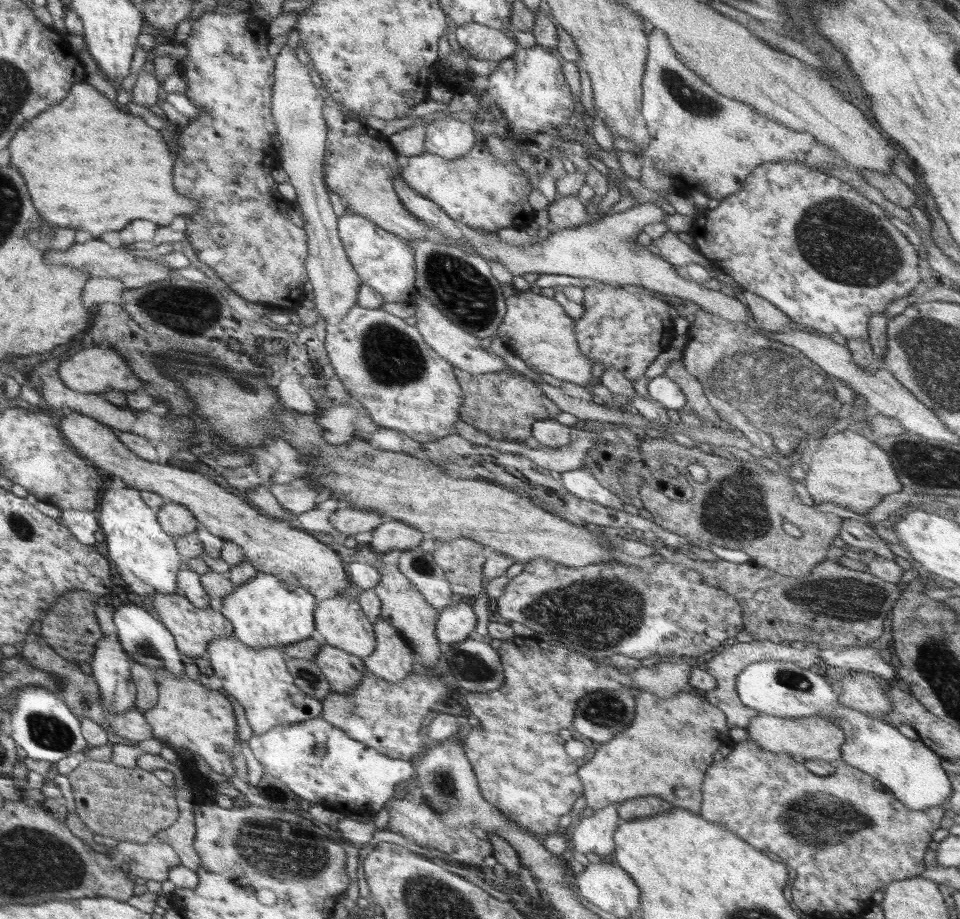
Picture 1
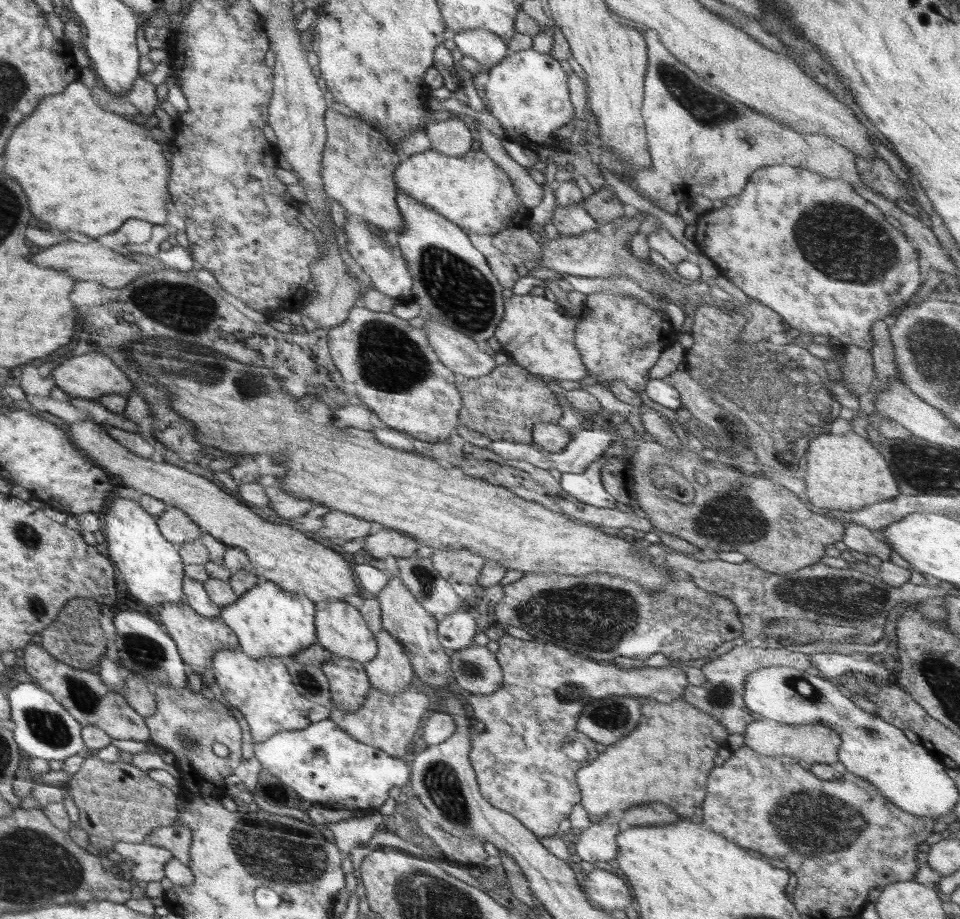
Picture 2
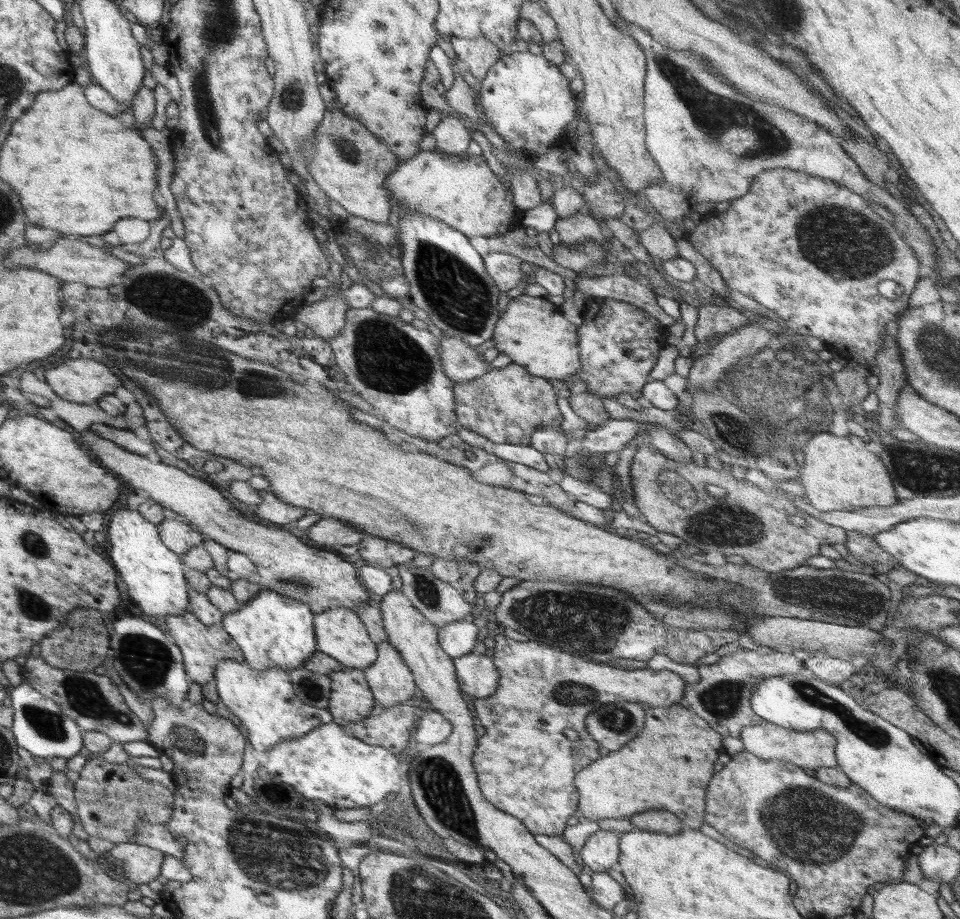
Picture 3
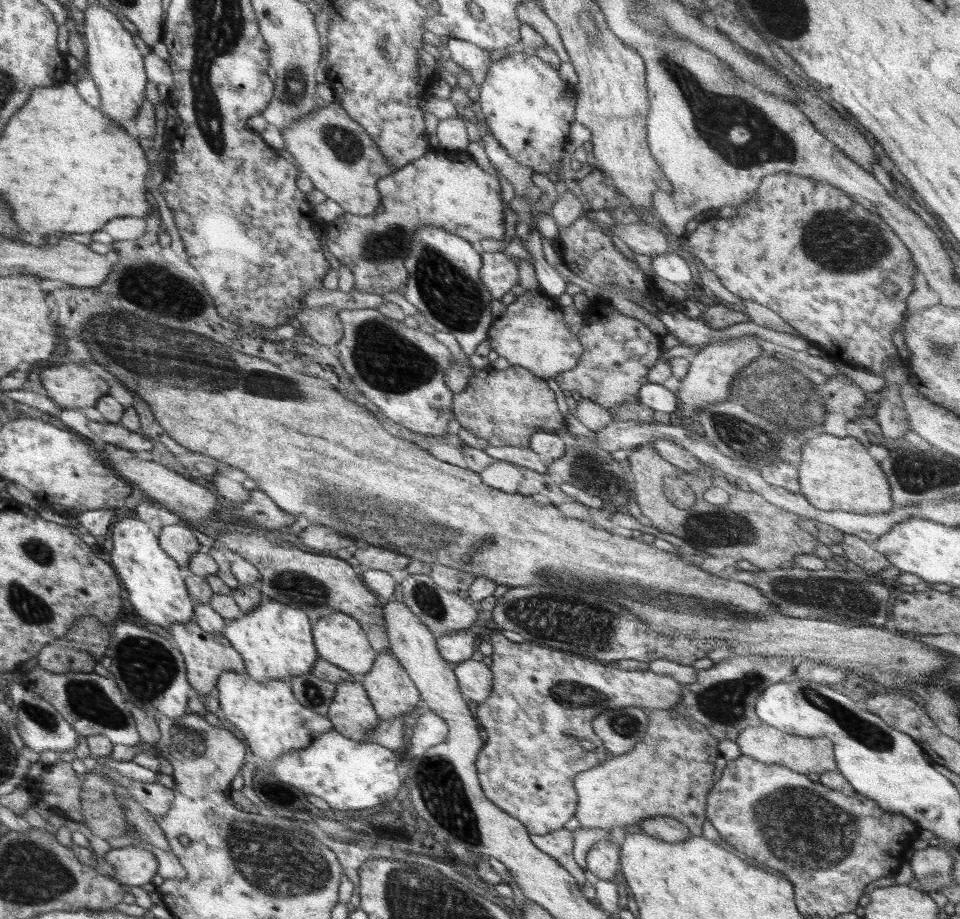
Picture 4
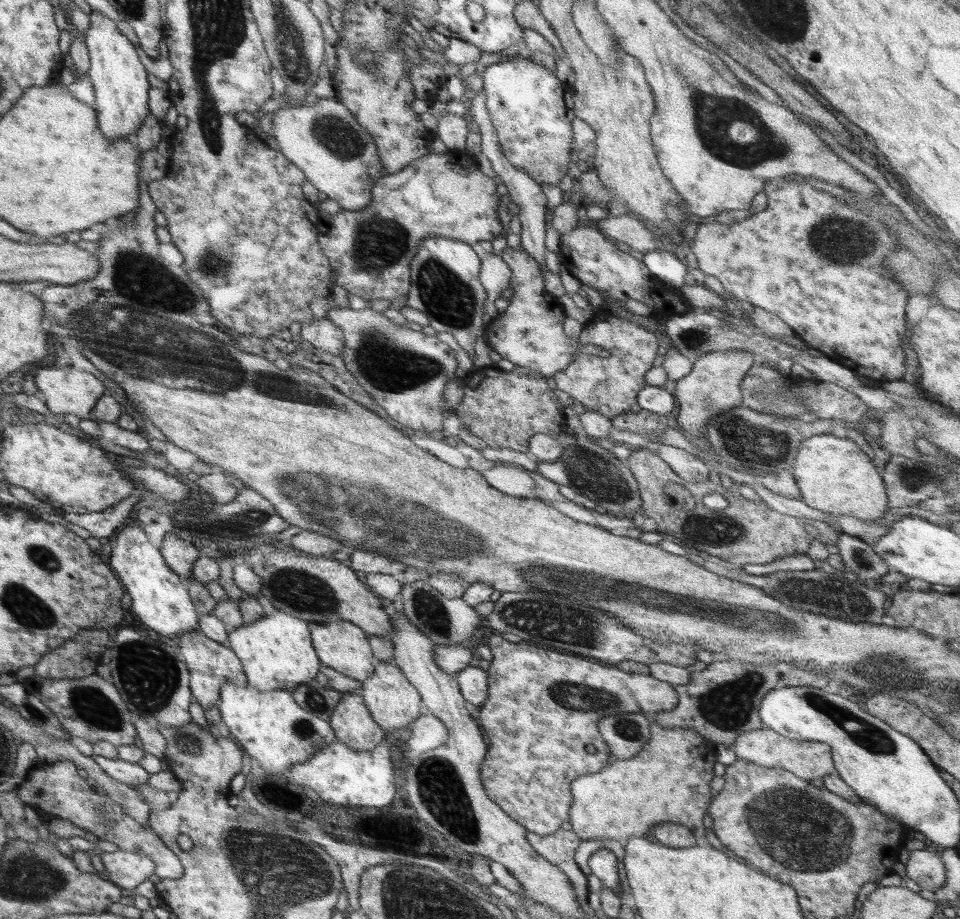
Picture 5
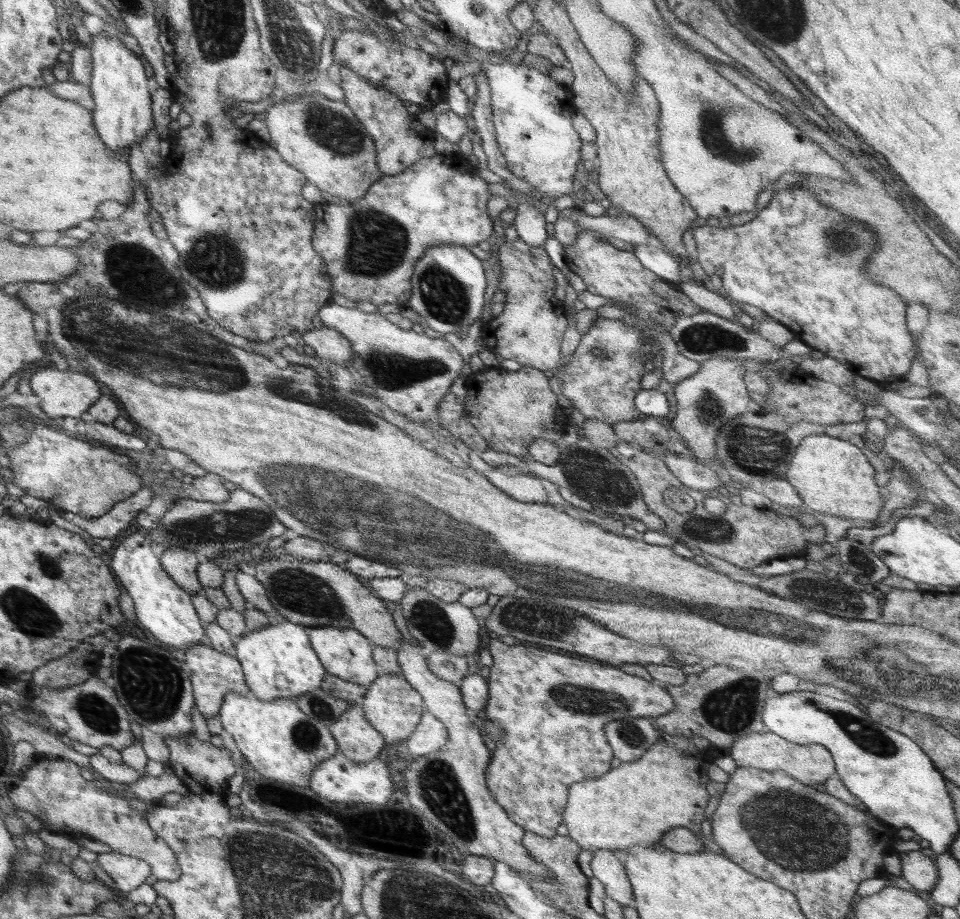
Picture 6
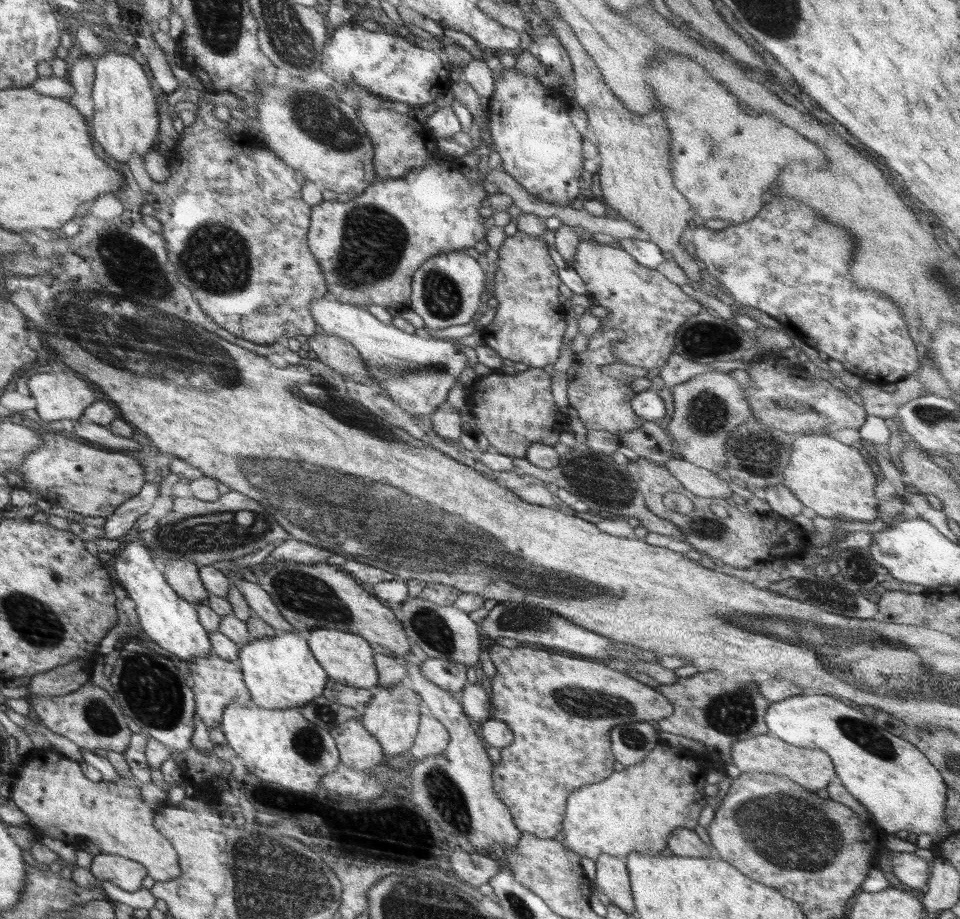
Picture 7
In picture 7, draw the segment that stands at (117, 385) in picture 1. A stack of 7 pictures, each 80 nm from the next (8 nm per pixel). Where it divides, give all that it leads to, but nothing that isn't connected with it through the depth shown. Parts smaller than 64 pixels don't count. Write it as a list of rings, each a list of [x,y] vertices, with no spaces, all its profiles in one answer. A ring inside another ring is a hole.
[[[69,370],[60,374],[38,373],[27,385],[36,401],[36,412],[48,422],[63,418],[78,420],[97,402],[90,382]]]

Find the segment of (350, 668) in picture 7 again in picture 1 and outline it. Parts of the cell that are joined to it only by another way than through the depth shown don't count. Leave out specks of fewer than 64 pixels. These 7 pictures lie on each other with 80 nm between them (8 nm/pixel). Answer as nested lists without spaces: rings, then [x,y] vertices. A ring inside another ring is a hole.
[[[334,596],[328,600],[322,600],[316,608],[316,630],[319,638],[336,648],[342,648],[346,652],[365,659],[370,656],[377,645],[373,623],[368,620],[361,606],[354,599]]]

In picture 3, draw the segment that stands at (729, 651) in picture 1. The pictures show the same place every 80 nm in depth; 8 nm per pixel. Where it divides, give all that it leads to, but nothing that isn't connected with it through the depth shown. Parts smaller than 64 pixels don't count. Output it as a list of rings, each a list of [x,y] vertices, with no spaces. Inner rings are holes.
[[[740,648],[736,653],[720,657],[713,665],[700,665],[700,680],[686,686],[678,703],[705,720],[722,736],[739,738],[744,727],[756,726],[763,721],[751,710],[752,693],[758,685],[769,676],[799,673],[805,668],[802,657],[794,652],[771,651],[762,654],[759,650]]]

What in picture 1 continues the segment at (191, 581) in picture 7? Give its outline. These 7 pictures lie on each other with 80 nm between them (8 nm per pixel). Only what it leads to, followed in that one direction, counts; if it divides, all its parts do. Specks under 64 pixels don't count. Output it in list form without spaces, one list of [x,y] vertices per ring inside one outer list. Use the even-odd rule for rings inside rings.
[[[168,501],[158,511],[159,523],[162,525],[164,532],[172,536],[196,532],[196,529],[200,526],[196,517],[183,504]]]

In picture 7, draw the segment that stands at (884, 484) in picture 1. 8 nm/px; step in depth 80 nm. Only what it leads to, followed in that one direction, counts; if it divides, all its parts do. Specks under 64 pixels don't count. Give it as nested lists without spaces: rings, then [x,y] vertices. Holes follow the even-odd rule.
[[[830,434],[800,435],[792,441],[792,452],[783,469],[784,487],[816,514],[844,521],[870,522],[878,516],[880,501],[874,497],[876,476],[860,451]]]

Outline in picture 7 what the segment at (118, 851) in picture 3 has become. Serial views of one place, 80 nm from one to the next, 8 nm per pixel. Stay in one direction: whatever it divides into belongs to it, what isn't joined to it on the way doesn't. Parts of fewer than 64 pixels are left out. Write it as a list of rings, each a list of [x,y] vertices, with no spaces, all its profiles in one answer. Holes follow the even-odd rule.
[[[110,854],[94,856],[90,870],[99,885],[102,881],[110,881],[127,892],[139,890],[142,887],[142,881],[148,876],[144,865],[127,857]]]

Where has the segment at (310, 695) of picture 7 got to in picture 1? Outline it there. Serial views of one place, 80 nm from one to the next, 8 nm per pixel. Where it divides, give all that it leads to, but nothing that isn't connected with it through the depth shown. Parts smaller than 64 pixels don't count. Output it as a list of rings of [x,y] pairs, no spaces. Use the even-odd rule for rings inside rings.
[[[258,571],[254,578],[251,578],[248,582],[240,586],[236,586],[226,598],[222,598],[223,603],[220,613],[224,614],[224,617],[228,618],[234,625],[234,635],[240,642],[252,648],[273,646],[274,648],[282,649],[281,646],[294,644],[299,640],[306,640],[312,637],[312,632],[314,632],[314,604],[316,604],[316,599],[303,586],[293,586],[293,584],[287,584],[283,580],[280,580],[279,576]]]

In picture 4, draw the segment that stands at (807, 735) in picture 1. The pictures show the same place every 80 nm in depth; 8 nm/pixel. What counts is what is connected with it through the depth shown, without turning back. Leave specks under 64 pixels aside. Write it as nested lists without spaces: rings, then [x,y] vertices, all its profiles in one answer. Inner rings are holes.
[[[761,721],[760,726],[740,732],[736,741],[742,755],[751,756],[764,764],[782,764],[805,775],[838,770],[833,755],[833,742],[825,736],[794,736]]]

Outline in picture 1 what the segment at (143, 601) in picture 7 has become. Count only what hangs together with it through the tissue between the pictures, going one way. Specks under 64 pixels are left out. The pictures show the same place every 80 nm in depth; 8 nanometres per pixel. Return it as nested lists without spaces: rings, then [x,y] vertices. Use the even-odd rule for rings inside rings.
[[[126,486],[124,489],[113,489],[104,493],[100,503],[100,528],[106,538],[108,556],[116,563],[121,577],[134,594],[155,596],[155,594],[175,594],[178,591],[177,575],[179,574],[182,556],[176,552],[174,539],[164,532],[156,512],[149,508],[137,488]]]

